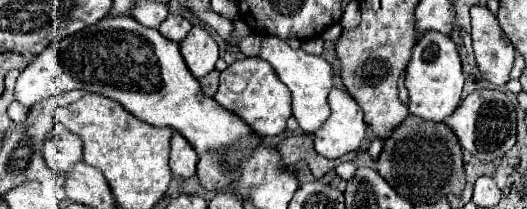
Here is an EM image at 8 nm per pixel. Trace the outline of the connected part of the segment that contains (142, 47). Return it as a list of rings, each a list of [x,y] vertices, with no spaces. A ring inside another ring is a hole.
[[[106,16],[54,42],[40,52],[16,80],[16,100],[24,106],[34,106],[48,96],[68,90],[106,96],[146,124],[178,130],[198,154],[232,148],[240,138],[254,134],[236,114],[228,114],[228,110],[202,94],[176,42],[164,38],[158,30],[140,26],[140,22],[130,16]]]

